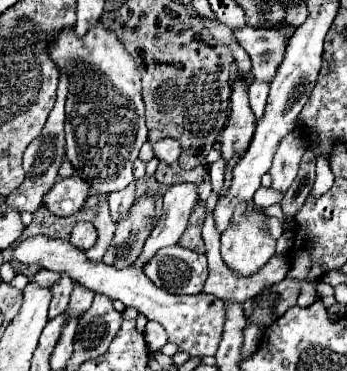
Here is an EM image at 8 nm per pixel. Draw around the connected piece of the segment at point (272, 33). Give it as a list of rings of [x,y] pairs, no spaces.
[[[244,27],[234,31],[238,43],[246,49],[254,65],[254,79],[262,83],[272,83],[282,63],[284,49],[288,45],[286,27],[272,27],[272,29],[254,29]]]

